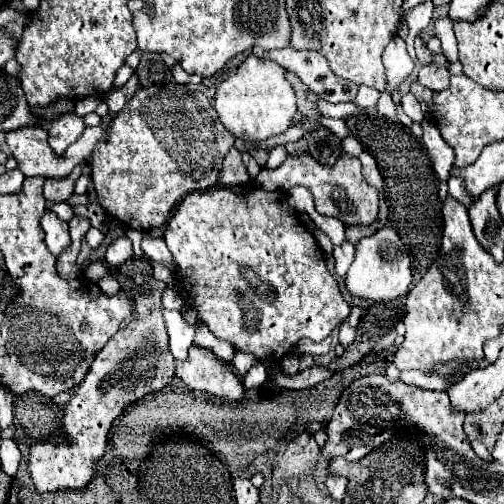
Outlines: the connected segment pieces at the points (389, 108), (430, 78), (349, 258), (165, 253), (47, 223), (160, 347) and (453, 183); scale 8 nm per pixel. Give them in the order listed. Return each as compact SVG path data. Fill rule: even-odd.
M383 93L383 97L377 102L377 112L381 117L395 117L395 105L391 95Z
M425 65L419 69L419 77L417 77L425 87L433 89L433 91L443 91L449 87L449 71L443 67L435 67L435 65Z
M343 243L341 247L335 247L333 249L333 257L335 257L335 271L337 271L337 275L345 277L347 269L353 263L353 257L355 257L355 245Z
M143 237L143 253L149 257L149 259L153 259L153 261L157 261L157 263L161 263L161 265L165 265L171 273L175 273L177 271L177 263L173 261L173 257L171 257L171 253L169 253L169 249L167 249L167 245L165 245L165 241L159 237L159 239L151 239L151 237Z
M47 211L41 219L41 227L45 231L45 245L57 257L71 245L68 223L57 219L51 211Z
M133 275L133 305L135 319L115 333L113 341L109 341L101 353L97 353L89 373L77 385L75 397L65 405L63 429L71 439L69 447L51 447L51 443L35 443L31 445L29 455L29 471L33 477L33 485L39 493L57 491L57 489L81 489L85 487L93 473L97 461L105 453L107 433L115 417L119 417L129 403L139 401L147 393L163 389L175 375L173 355L167 347L167 331L161 315L161 297L165 291L165 283L155 279L153 275Z
M449 177L449 195L455 199L455 201L461 201L461 205L469 207L471 205L471 197L469 193L465 193L465 183L461 177Z

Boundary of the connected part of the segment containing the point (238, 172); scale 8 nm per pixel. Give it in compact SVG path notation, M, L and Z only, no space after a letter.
M233 147L223 161L223 169L219 173L219 183L223 183L223 185L245 185L249 179L251 177L249 177L245 163L241 161L241 153Z

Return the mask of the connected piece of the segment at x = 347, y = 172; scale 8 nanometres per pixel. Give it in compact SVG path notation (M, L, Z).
M309 155L291 157L277 169L263 167L259 171L259 181L255 179L255 183L259 183L259 187L267 189L267 191L275 191L275 189L289 191L295 185L303 185L313 193L315 207L321 215L335 217L335 219L343 221L347 227L349 225L371 225L379 213L379 191L375 191L363 179L361 163L357 157L341 155L333 165L319 163Z

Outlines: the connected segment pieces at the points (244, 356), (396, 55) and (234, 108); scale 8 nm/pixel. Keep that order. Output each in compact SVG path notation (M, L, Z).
M237 351L237 355L233 357L233 367L237 369L237 373L239 373L241 377L243 377L255 363L257 363L257 359L255 359L255 355L251 355L251 353Z
M399 35L393 37L393 41L385 47L383 61L385 61L385 71L387 71L387 81L389 81L387 93L393 93L393 89L399 87L413 71L413 61L407 53L407 45Z
M249 55L233 75L229 75L215 91L215 111L221 123L235 137L245 141L261 141L271 135L283 133L297 111L297 95L287 81L287 71L275 61Z

